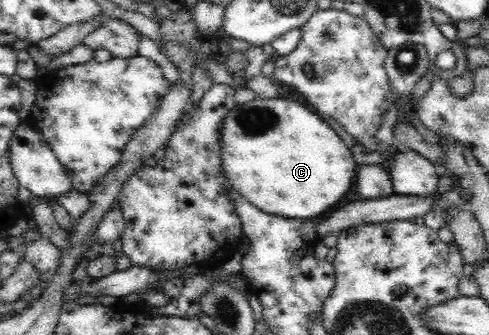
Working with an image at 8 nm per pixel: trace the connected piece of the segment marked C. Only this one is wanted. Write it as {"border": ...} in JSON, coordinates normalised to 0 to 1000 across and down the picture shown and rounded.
{"border":[[[585,290],[481,307],[452,373],[454,510],[483,576],[573,651],[636,657],[687,624],[726,540],[730,487],[650,337]]]}

